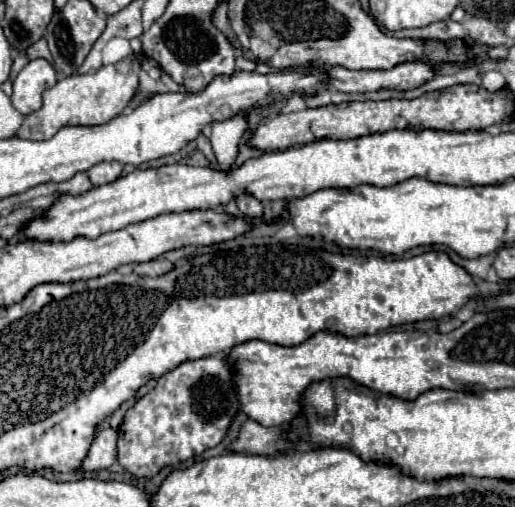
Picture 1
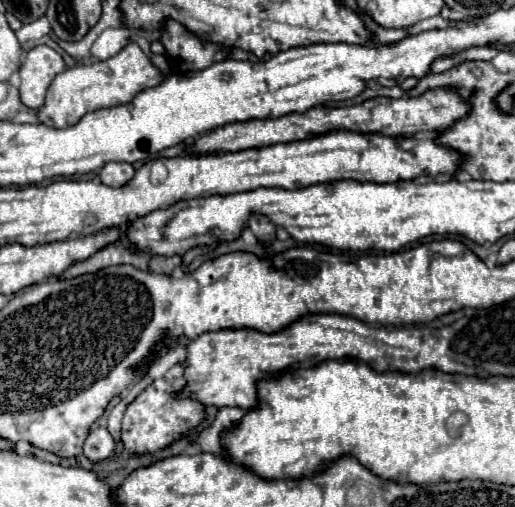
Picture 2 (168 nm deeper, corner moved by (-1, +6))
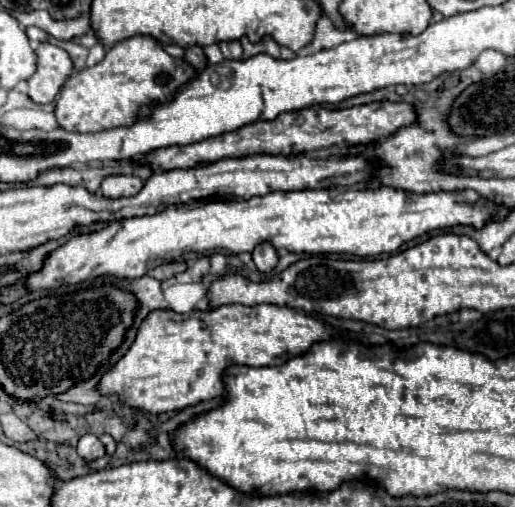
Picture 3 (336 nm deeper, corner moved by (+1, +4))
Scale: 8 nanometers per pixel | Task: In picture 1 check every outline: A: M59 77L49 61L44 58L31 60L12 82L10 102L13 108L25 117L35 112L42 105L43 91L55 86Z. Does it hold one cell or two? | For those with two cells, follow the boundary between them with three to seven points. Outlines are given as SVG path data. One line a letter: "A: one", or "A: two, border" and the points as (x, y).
A: one

